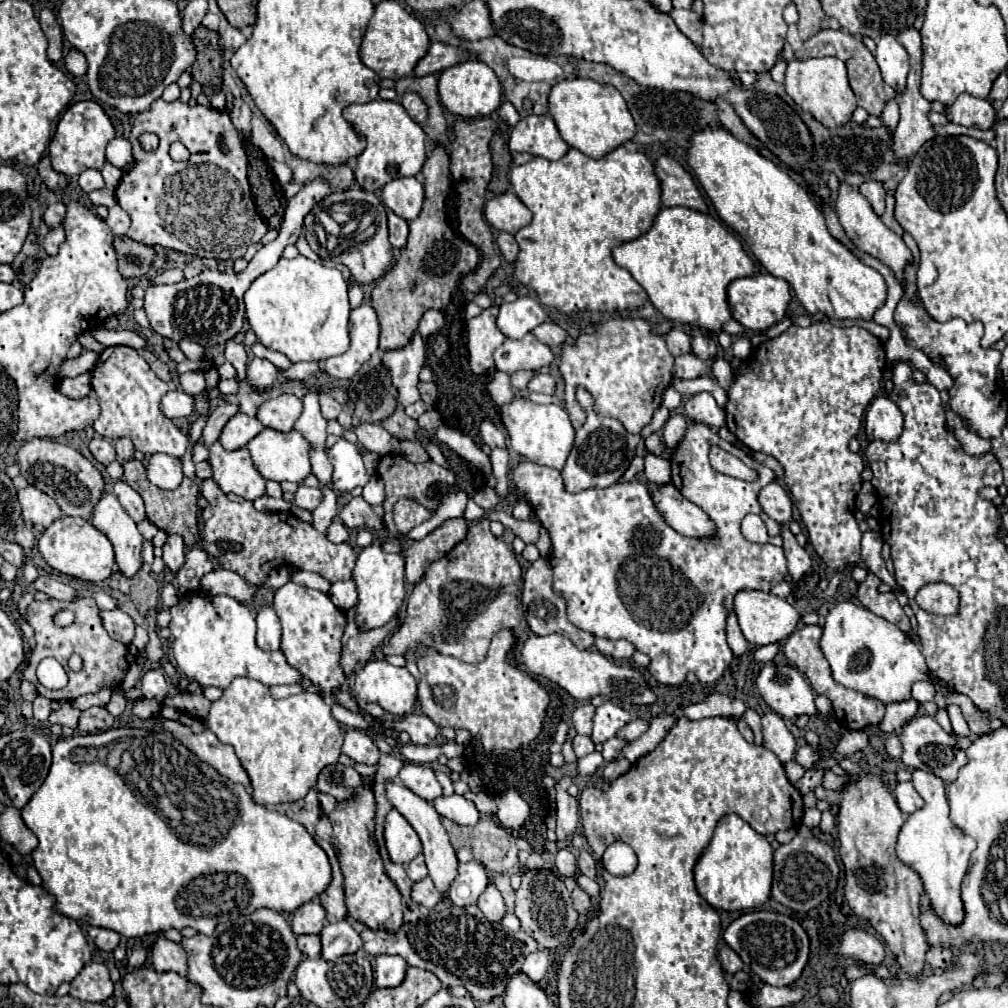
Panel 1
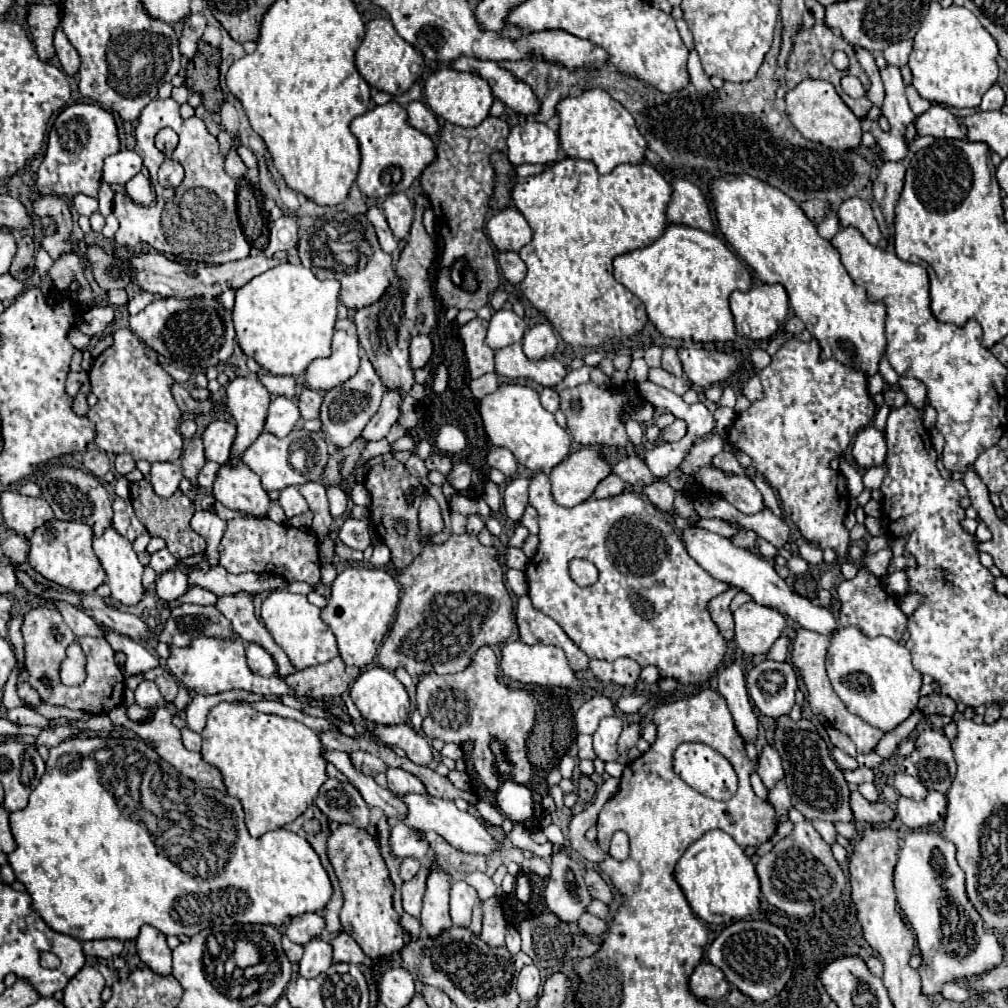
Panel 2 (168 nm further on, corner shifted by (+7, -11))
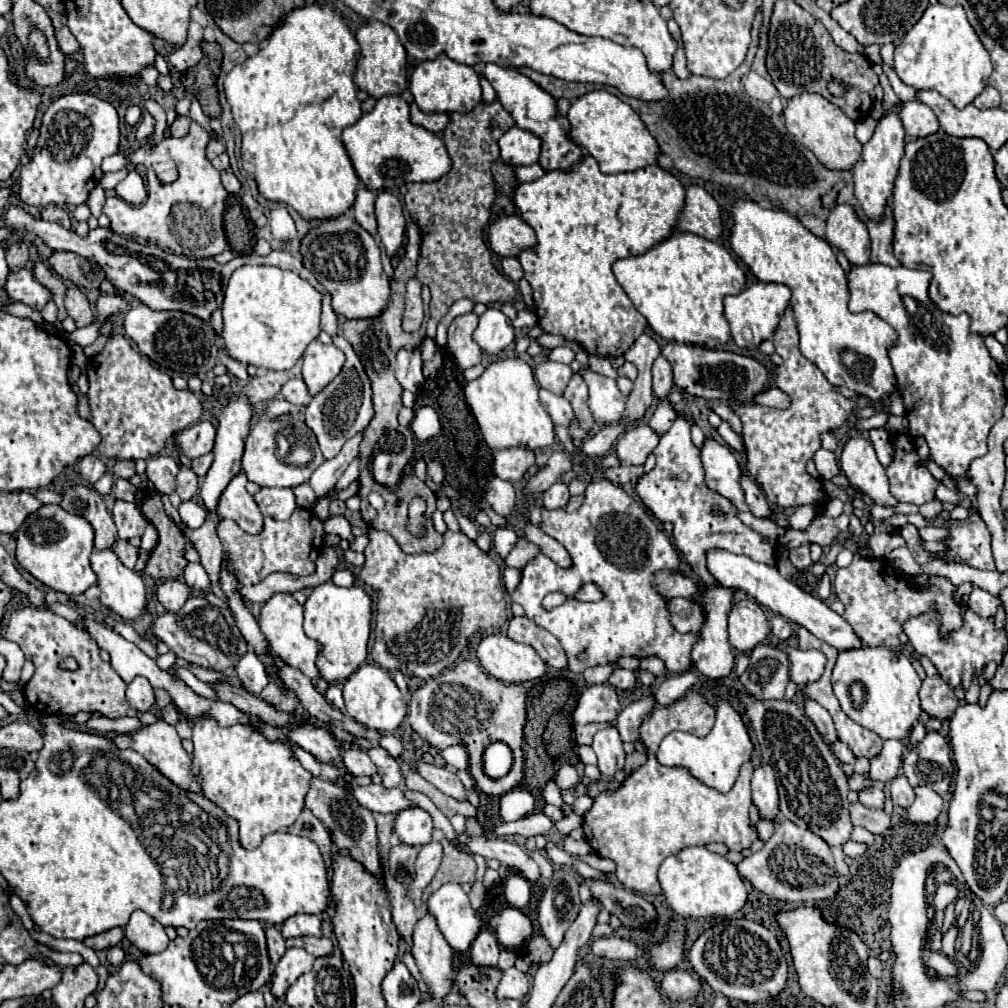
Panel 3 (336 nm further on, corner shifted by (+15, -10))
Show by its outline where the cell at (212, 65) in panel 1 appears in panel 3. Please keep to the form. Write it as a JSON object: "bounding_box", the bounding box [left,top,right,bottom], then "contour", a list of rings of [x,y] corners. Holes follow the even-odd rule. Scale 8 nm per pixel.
{"bounding_box":[181,41,221,117],"contour":[[[203,41],[201,49],[203,49],[203,59],[193,69],[187,69],[181,75],[181,83],[187,89],[187,93],[197,97],[205,115],[219,117],[221,107],[219,107],[215,81],[221,67],[221,47],[217,43]]]}

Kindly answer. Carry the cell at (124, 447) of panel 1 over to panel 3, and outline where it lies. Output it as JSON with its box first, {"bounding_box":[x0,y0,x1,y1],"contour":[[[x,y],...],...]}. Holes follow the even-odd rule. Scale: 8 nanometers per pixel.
{"bounding_box":[113,461,135,479],"contour":[[[115,461],[113,465],[113,475],[129,479],[135,475],[135,463],[133,461]]]}

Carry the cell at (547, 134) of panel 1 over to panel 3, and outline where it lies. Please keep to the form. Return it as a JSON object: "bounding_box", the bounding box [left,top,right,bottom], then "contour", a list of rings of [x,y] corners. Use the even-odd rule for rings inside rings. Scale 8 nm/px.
{"bounding_box":[499,127,541,167],"contour":[[[511,127],[501,139],[499,139],[501,159],[507,165],[519,167],[519,165],[531,165],[539,161],[541,153],[541,139],[535,133],[529,133],[521,127]]]}

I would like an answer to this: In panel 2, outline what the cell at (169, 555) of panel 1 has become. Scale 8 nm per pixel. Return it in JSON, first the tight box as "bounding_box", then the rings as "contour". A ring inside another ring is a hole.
{"bounding_box":[155,568,189,602],"contour":[[[171,568],[171,570],[163,572],[155,584],[157,584],[157,596],[163,602],[173,602],[189,590],[187,576],[177,568]]]}

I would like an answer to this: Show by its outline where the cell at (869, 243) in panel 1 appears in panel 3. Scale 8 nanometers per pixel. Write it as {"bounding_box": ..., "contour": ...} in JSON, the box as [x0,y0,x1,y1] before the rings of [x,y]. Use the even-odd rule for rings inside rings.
{"bounding_box":[847,263,1007,477],"contour":[[[881,263],[851,265],[847,275],[847,287],[851,293],[849,311],[873,311],[897,333],[897,341],[889,347],[889,359],[897,377],[897,391],[901,393],[909,419],[909,433],[921,435],[927,439],[931,449],[931,459],[943,467],[949,475],[961,477],[967,475],[973,459],[987,453],[987,437],[991,427],[1003,417],[1003,407],[1007,403],[1007,391],[1003,385],[1003,371],[989,355],[983,339],[979,335],[967,333],[969,315],[961,313],[953,317],[939,311],[929,295],[927,287],[931,273],[927,269],[907,269],[903,265],[889,267]]]}

